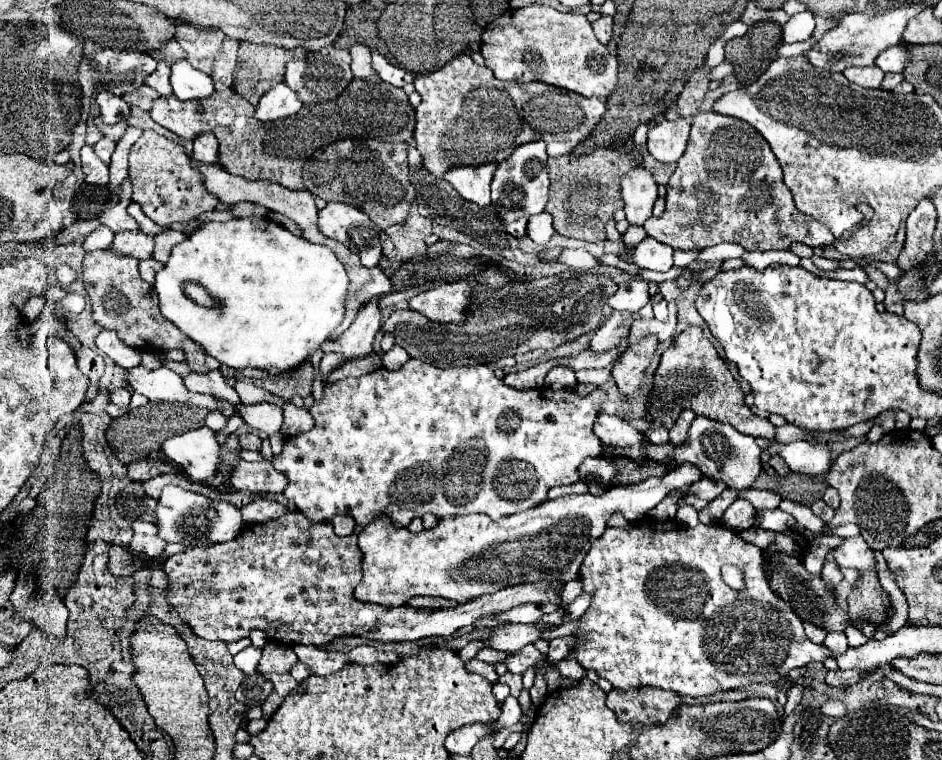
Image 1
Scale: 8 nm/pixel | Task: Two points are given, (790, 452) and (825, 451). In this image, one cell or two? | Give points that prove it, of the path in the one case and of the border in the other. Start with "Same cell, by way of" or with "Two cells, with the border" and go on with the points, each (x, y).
Same cell, by way of (808, 456)

